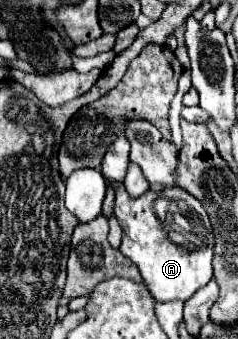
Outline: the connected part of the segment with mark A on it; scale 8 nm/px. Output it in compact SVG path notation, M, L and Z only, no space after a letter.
M111 181L111 185L117 189L115 215L123 227L123 241L121 241L119 251L137 265L143 281L147 283L149 291L153 293L153 297L159 303L167 303L167 301L175 301L175 299L187 301L189 297L193 297L213 277L213 267L211 267L211 257L213 257L213 247L215 247L213 233L209 231L209 227L205 223L203 225L199 223L197 233L187 233L187 237L183 237L185 243L177 245L167 237L161 221L157 219L157 215L153 211L153 205L159 197L167 197L171 201L183 201L189 207L195 207L195 205L199 207L199 201L179 187L177 189L163 189L161 193L147 191L145 195L133 199L125 191L123 183Z

